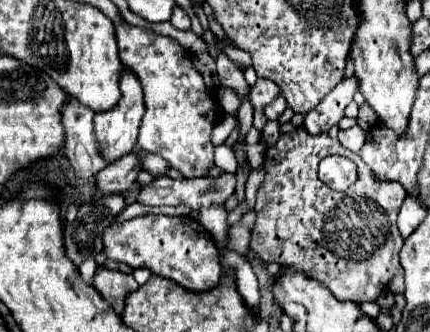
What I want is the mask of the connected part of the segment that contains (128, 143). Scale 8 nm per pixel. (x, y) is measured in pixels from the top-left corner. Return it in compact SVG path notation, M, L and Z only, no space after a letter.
M124 67L122 75L120 75L120 93L122 93L122 97L118 99L118 103L112 109L98 111L94 115L94 129L96 129L98 141L102 143L102 151L104 151L104 155L108 155L110 161L120 159L122 155L128 155L134 149L136 137L138 137L138 127L144 117L142 85L140 85L136 73L132 73L128 67Z

